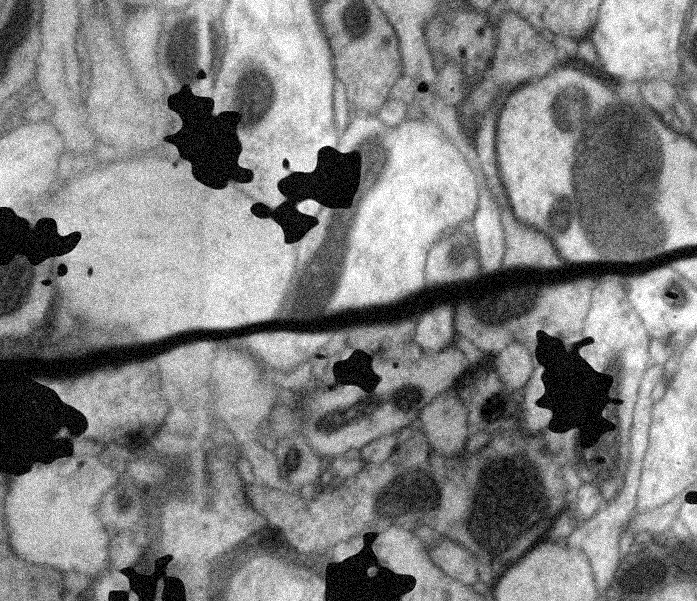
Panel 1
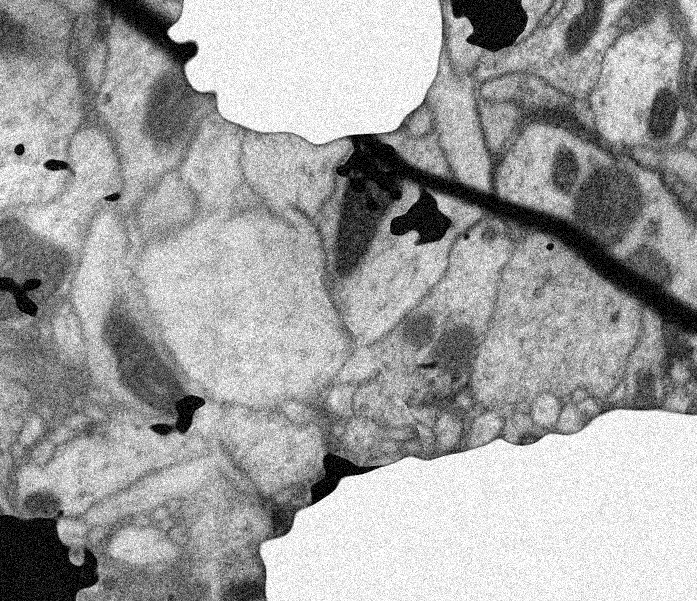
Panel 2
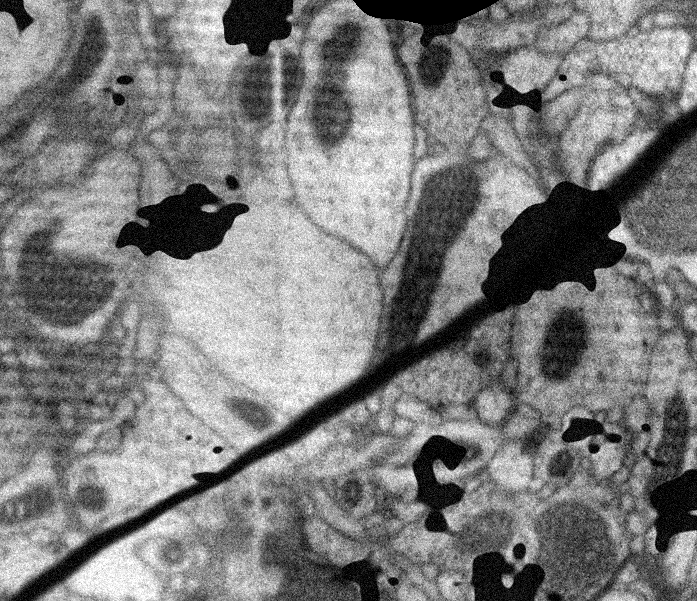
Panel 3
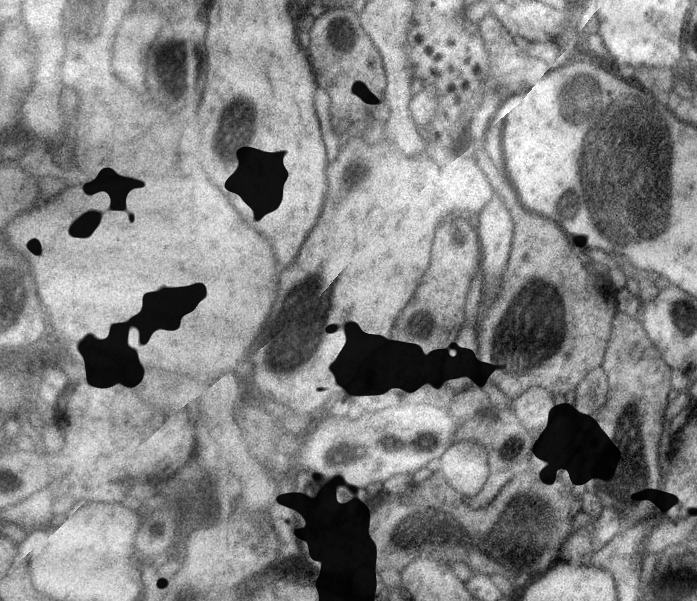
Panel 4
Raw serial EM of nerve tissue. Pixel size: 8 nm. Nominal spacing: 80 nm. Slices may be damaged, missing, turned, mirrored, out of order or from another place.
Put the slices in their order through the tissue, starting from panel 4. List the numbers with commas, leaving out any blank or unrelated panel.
4, 1, 3, 2

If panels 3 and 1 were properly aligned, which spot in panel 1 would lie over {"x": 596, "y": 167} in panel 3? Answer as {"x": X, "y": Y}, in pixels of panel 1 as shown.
{"x": 510, "y": 110}

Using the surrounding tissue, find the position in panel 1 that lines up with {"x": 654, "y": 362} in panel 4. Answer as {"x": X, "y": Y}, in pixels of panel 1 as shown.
{"x": 630, "y": 332}

